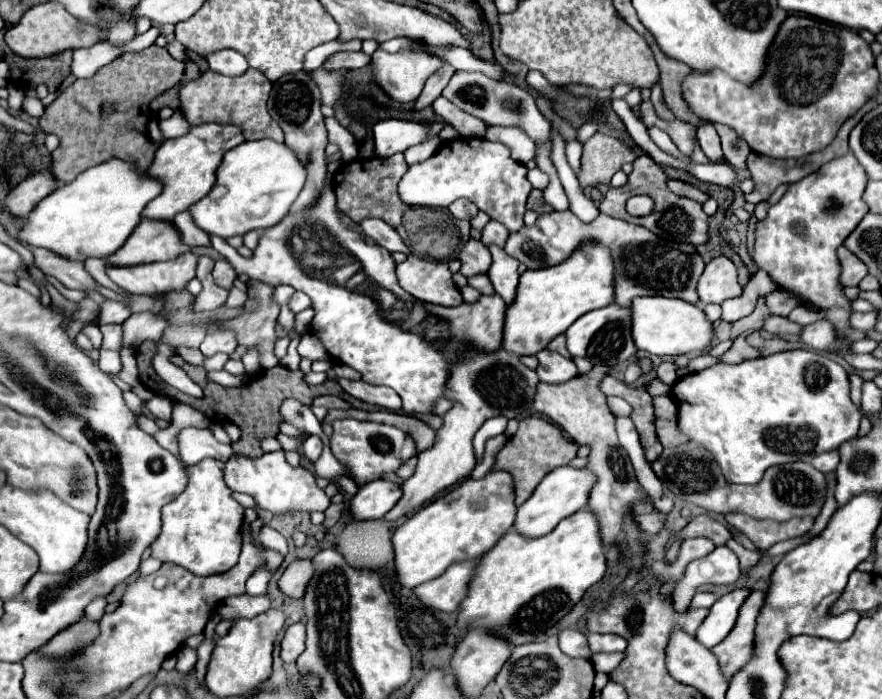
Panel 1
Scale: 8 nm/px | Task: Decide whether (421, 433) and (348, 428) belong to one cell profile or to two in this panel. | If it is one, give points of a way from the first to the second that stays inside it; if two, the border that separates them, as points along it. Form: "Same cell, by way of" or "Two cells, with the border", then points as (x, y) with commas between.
Two cells, with the border (333, 420), (352, 417), (361, 422), (375, 422), (398, 427), (406, 434), (409, 434), (409, 437), (413, 438), (419, 452)

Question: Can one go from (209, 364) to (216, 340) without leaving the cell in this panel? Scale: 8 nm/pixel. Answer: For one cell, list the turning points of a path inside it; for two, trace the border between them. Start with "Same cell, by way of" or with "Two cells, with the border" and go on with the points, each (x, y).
Two cells, with the border (206, 357), (212, 357), (213, 355), (219, 353), (230, 355)

